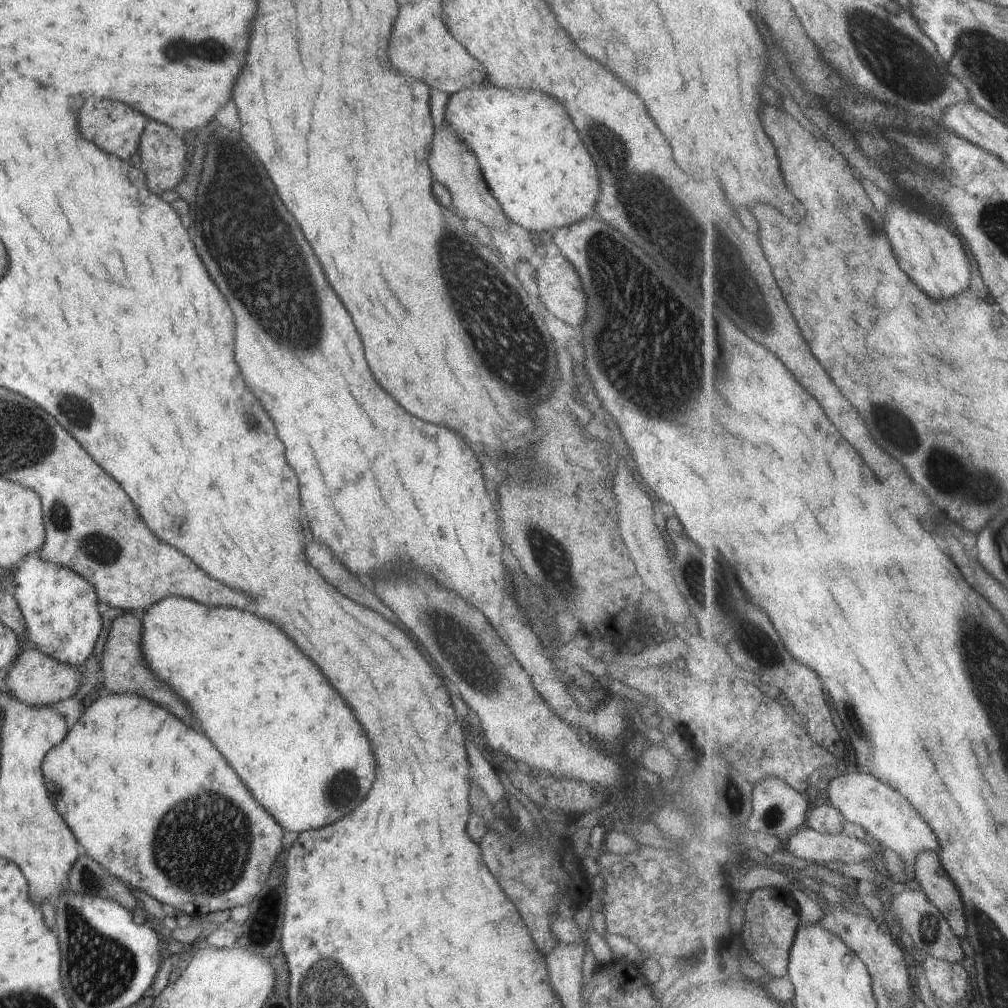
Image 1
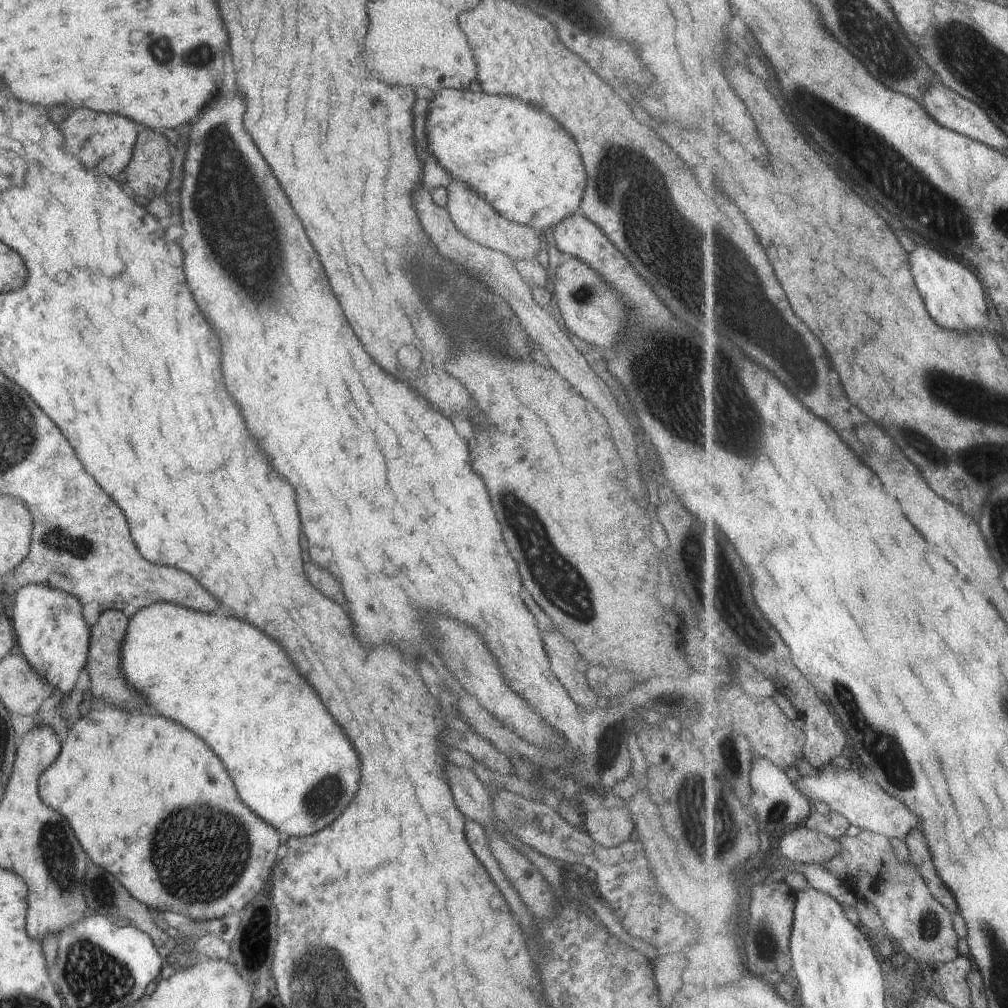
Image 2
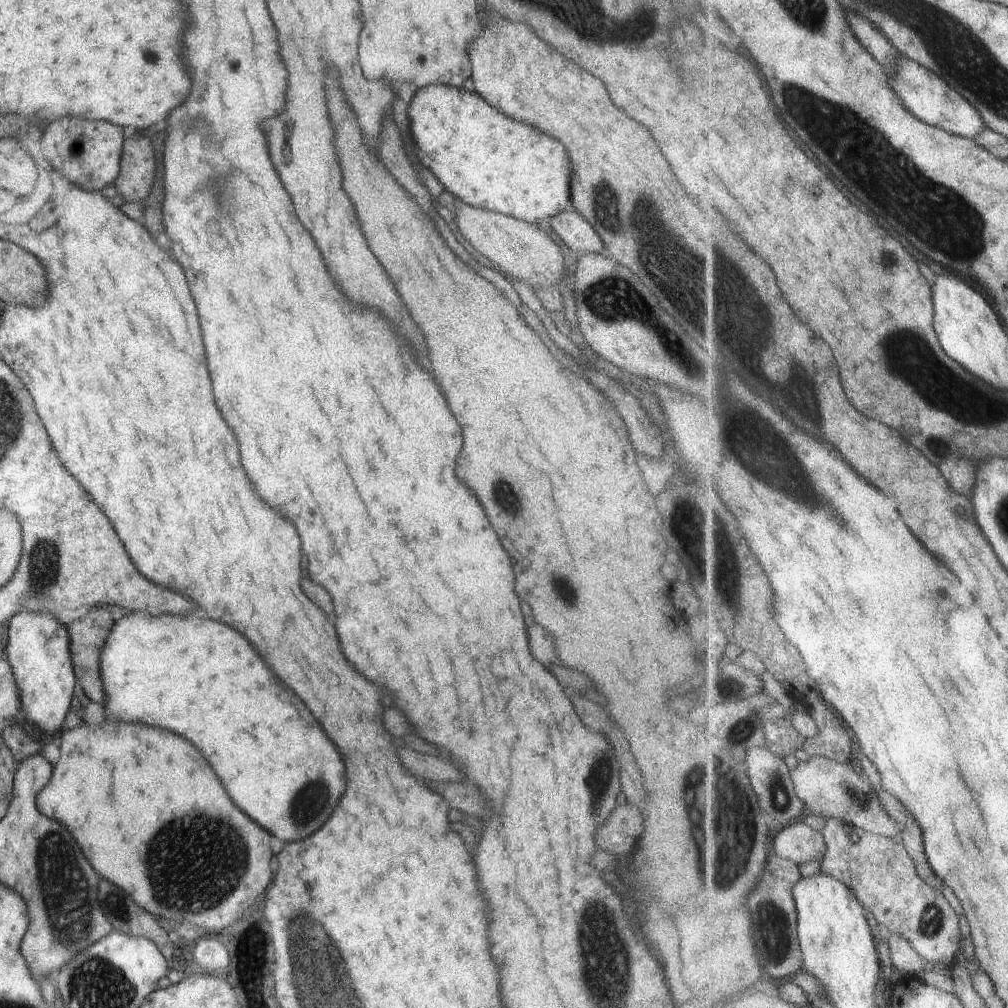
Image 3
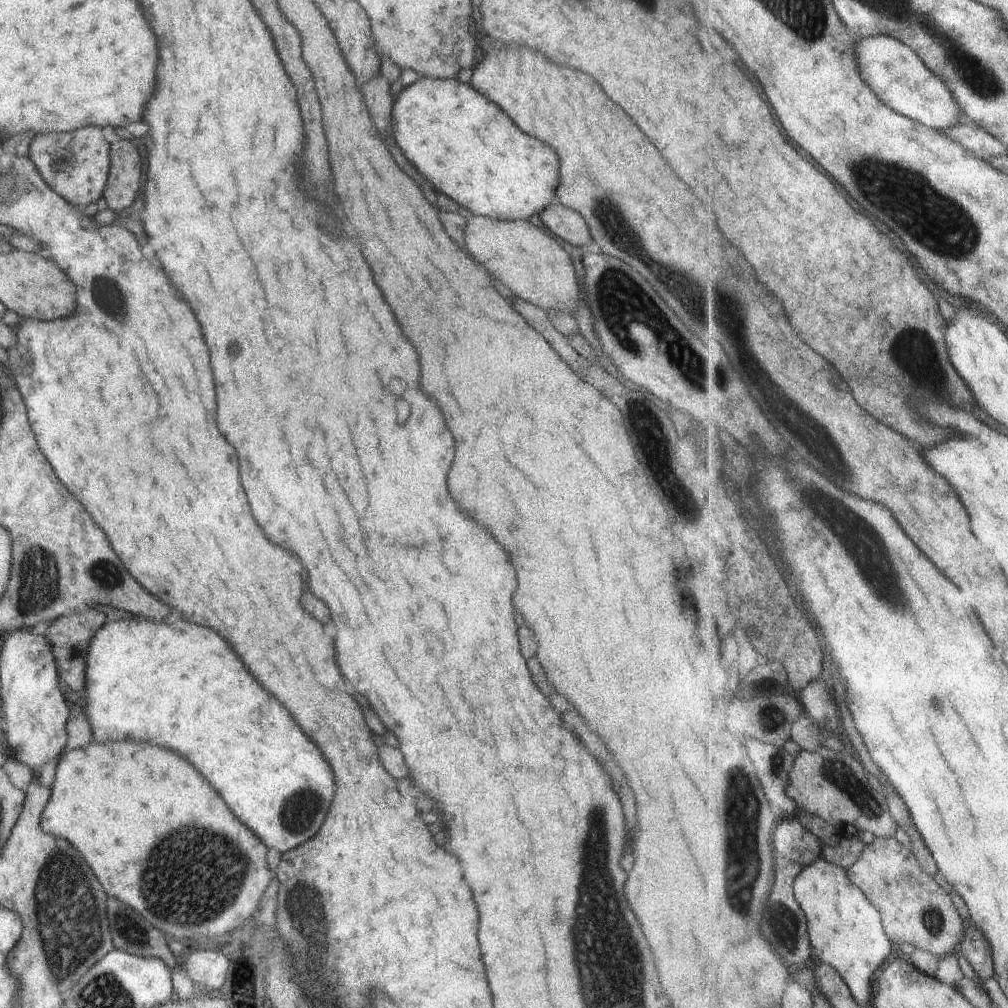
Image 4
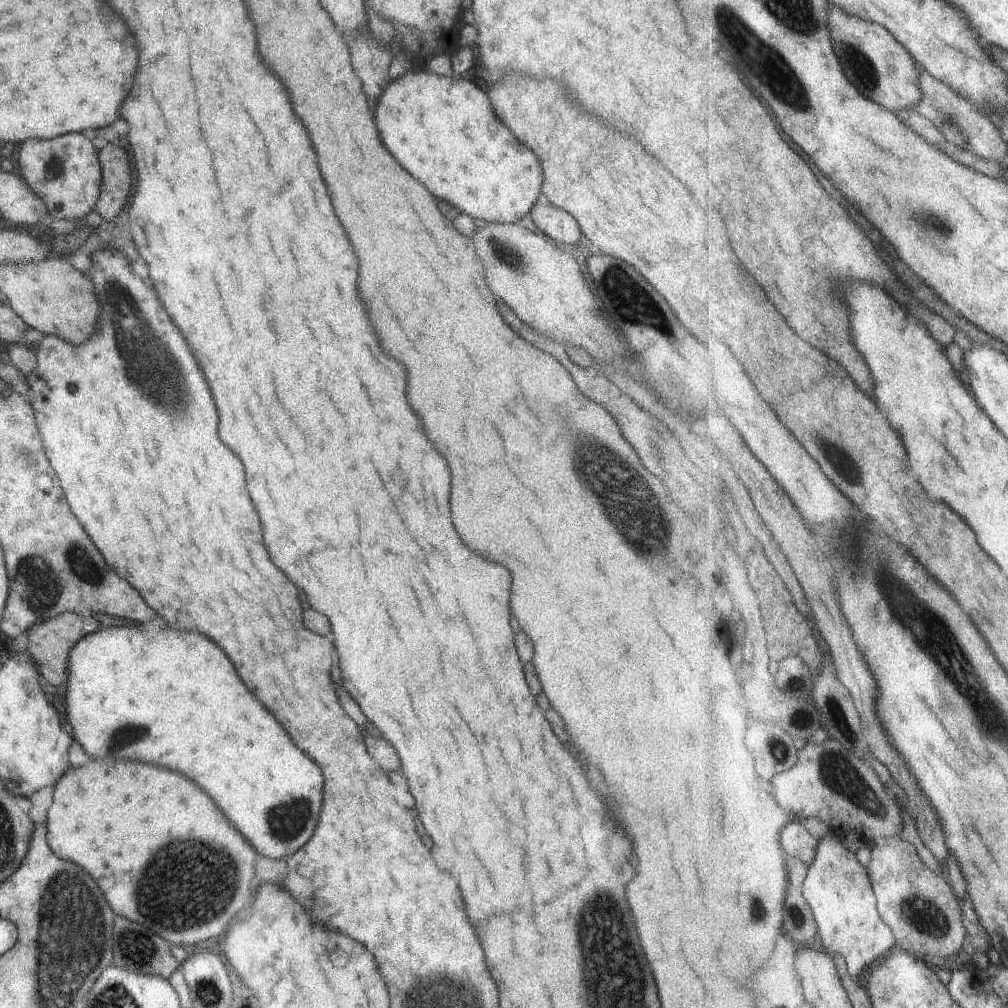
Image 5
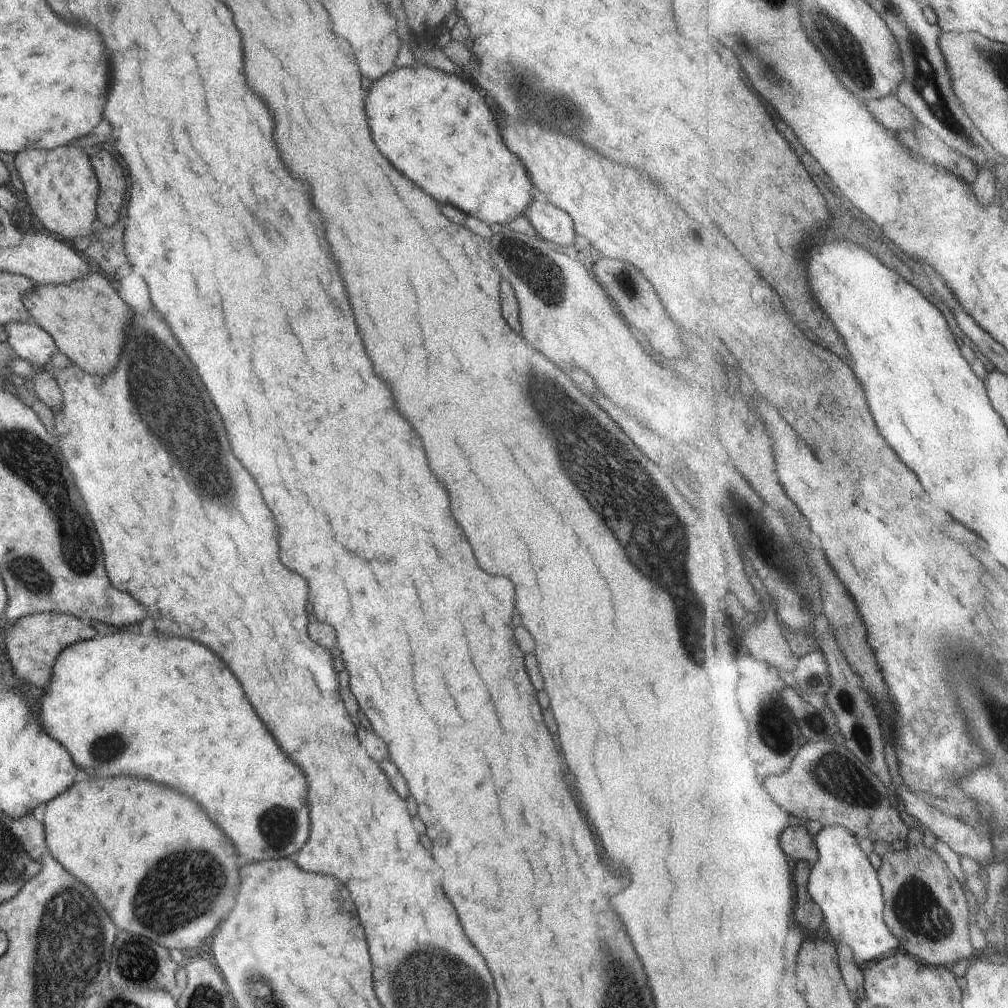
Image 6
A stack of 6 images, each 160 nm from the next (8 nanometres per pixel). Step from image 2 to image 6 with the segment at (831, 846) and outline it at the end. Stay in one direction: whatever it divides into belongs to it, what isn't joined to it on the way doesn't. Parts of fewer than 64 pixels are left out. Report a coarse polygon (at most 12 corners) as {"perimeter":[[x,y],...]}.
{"perimeter":[[790,826],[782,846],[795,863],[816,864],[820,850],[806,826]]}

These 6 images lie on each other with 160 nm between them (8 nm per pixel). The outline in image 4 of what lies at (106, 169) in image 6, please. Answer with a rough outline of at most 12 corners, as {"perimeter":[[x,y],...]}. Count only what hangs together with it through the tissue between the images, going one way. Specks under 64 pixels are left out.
{"perimeter":[[129,139],[111,144],[107,208],[134,202],[142,160]]}

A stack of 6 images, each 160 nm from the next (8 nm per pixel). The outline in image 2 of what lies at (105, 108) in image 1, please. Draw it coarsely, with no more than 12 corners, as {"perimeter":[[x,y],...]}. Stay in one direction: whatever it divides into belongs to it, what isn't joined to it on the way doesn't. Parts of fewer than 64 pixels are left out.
{"perimeter":[[74,110],[62,124],[86,170],[116,176],[140,126],[115,114]]}

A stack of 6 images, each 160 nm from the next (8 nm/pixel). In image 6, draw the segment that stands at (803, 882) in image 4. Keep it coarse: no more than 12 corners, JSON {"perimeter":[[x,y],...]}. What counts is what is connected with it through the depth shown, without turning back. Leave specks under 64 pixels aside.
{"perimeter":[[818,836],[810,892],[830,934],[866,964],[902,942],[861,839]]}

